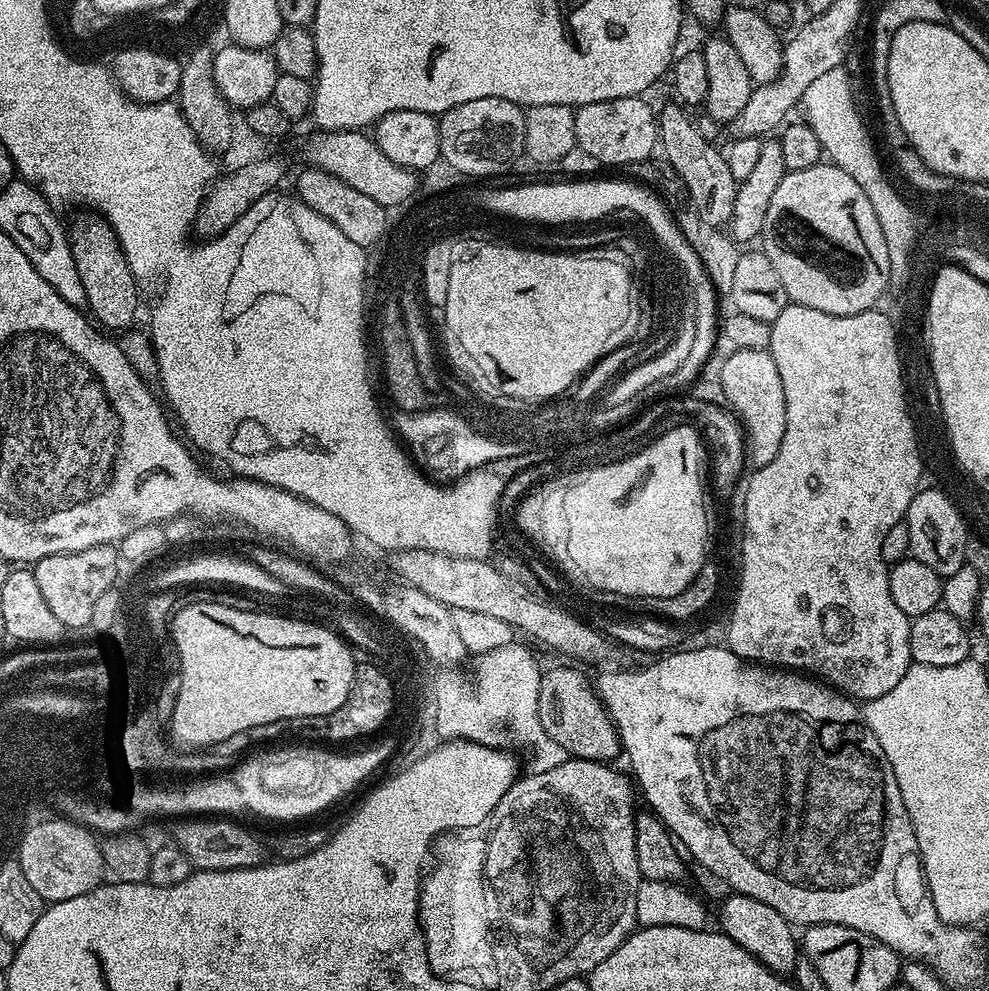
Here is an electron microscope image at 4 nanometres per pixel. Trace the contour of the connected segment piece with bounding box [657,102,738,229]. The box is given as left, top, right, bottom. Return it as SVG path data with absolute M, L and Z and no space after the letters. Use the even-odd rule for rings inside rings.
M676 102L666 104L657 113L657 135L661 153L666 156L665 163L676 174L681 185L687 190L692 206L704 224L711 228L721 229L727 227L732 220L733 206L736 201L738 182L732 176L725 155L702 134L701 130L688 116L689 112L683 105Z

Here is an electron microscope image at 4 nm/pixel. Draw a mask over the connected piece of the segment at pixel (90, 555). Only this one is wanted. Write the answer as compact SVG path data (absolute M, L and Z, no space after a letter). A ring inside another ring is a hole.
M103 544L70 554L52 554L35 561L30 571L38 581L39 590L58 622L62 622L68 630L87 629L91 625L94 606L99 596L106 594L106 590L110 590L117 583L116 571L120 564L122 565L122 560L117 549L113 545Z

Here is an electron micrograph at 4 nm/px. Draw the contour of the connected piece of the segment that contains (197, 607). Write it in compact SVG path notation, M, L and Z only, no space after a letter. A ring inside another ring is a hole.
M194 602L192 607L188 608L182 613L177 619L178 629L178 655L184 656L185 663L185 679L180 691L178 691L177 702L172 707L172 715L170 717L170 723L172 723L172 734L170 730L170 736L173 736L176 740L181 740L182 743L186 744L189 749L199 750L198 748L204 748L203 750L211 749L212 745L218 742L226 742L226 738L232 737L234 734L242 734L242 730L250 730L254 726L266 726L267 724L279 725L280 720L308 720L311 716L320 716L320 718L326 718L334 710L338 710L338 706L342 706L346 702L346 698L350 694L352 689L352 683L354 682L354 674L356 673L356 663L354 655L352 656L353 649L349 647L347 643L335 631L333 633L328 628L323 628L320 624L311 624L308 620L295 620L292 616L275 616L272 612L266 612L266 610L259 610L251 612L250 610L236 610L231 606L220 605L218 602Z

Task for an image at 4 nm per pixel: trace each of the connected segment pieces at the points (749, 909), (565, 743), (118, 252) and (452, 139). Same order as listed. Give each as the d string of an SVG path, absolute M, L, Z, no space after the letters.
M731 893L720 908L719 929L725 936L739 943L758 962L777 974L792 974L795 970L798 957L798 940L794 938L793 925L782 918L778 910L771 909L764 902L750 898L748 895Z
M570 667L574 668L552 668L549 672L547 669L540 677L538 718L542 730L568 751L572 758L612 762L622 752L612 715L601 702L600 693L596 691L593 681L587 680L579 672L579 667Z
M84 214L84 217L70 228L70 243L76 273L78 278L82 278L84 304L87 311L94 317L95 323L105 329L131 329L135 325L132 323L135 322L136 315L140 312L142 292L126 262L126 254L118 242L116 231L103 216Z
M474 98L474 102L462 102L439 117L440 160L448 163L464 176L496 176L504 172L516 159L524 156L526 138L525 109L506 98Z

